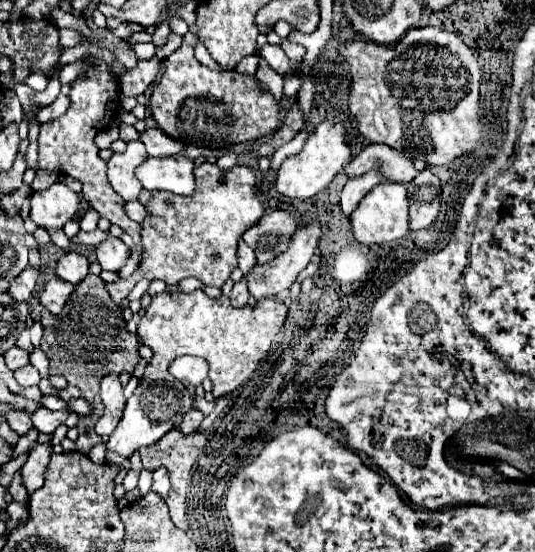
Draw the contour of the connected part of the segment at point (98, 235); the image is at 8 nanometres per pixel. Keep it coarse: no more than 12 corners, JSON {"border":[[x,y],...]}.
{"border":[[95,229],[93,233],[79,231],[73,243],[97,247],[109,233]]}

